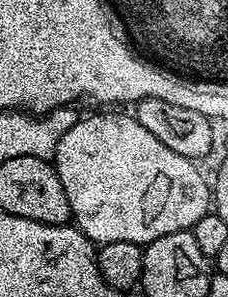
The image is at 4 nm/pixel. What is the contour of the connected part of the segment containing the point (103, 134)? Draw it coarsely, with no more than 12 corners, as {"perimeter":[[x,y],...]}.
{"perimeter":[[130,113],[79,118],[52,162],[98,245],[188,231],[199,164]]}

